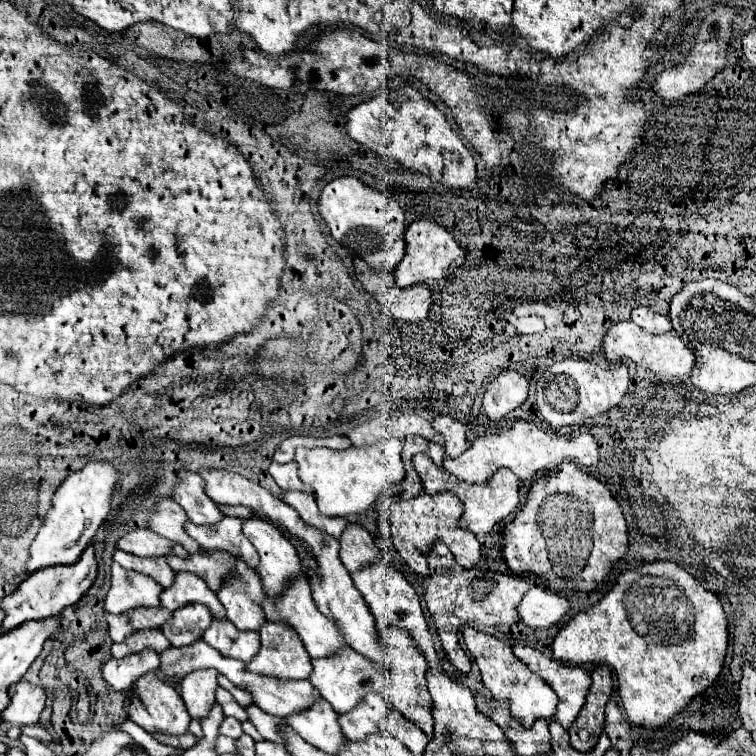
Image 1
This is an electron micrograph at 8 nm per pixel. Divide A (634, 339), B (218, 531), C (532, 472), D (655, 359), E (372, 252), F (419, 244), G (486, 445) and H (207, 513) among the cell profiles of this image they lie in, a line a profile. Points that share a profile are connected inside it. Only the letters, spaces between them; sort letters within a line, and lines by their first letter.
A D
B
C G
E
F
H

